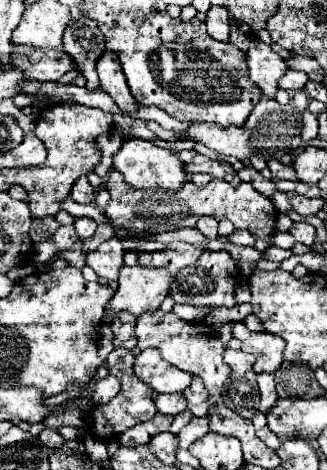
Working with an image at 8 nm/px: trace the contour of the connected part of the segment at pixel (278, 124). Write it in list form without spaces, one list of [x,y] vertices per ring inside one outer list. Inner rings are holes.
[[[261,97],[243,127],[235,127],[235,125],[221,127],[219,123],[193,123],[183,133],[181,141],[193,141],[197,145],[205,145],[209,149],[215,149],[221,155],[229,155],[229,157],[235,157],[239,161],[249,159],[253,155],[259,155],[259,157],[263,157],[267,161],[271,157],[281,159],[283,155],[297,149],[297,145],[301,141],[299,135],[301,135],[301,115],[291,111],[287,105],[279,105],[275,99]],[[213,141],[215,141],[215,145],[213,145]]]

